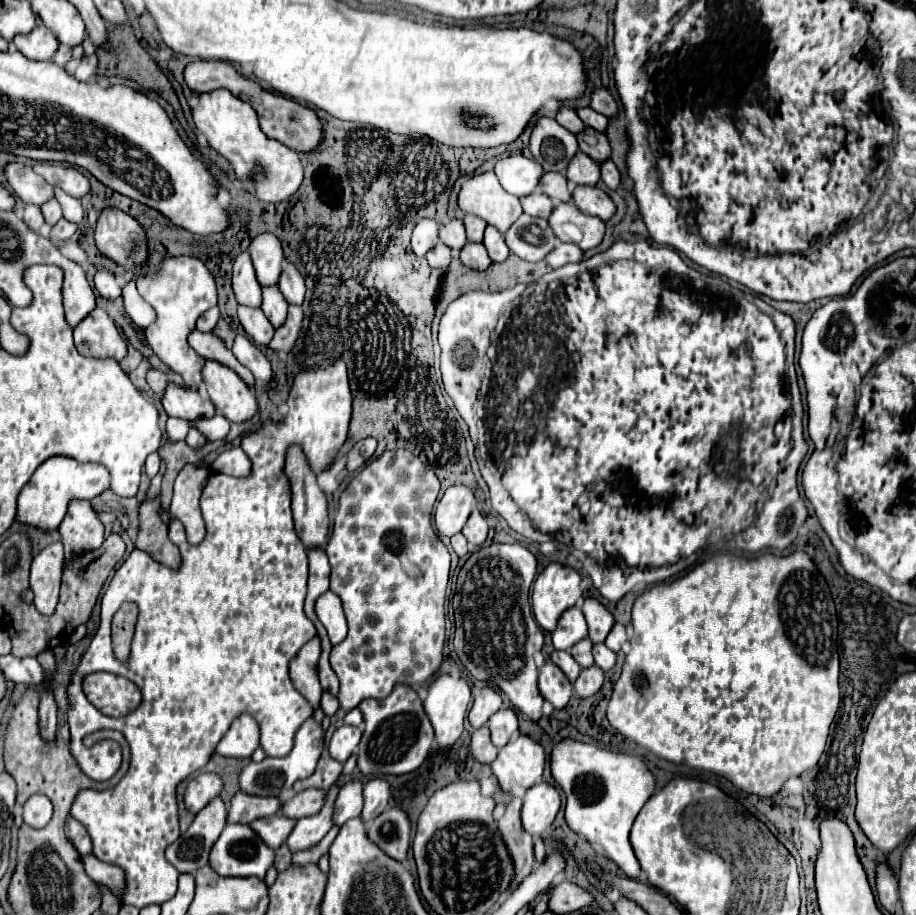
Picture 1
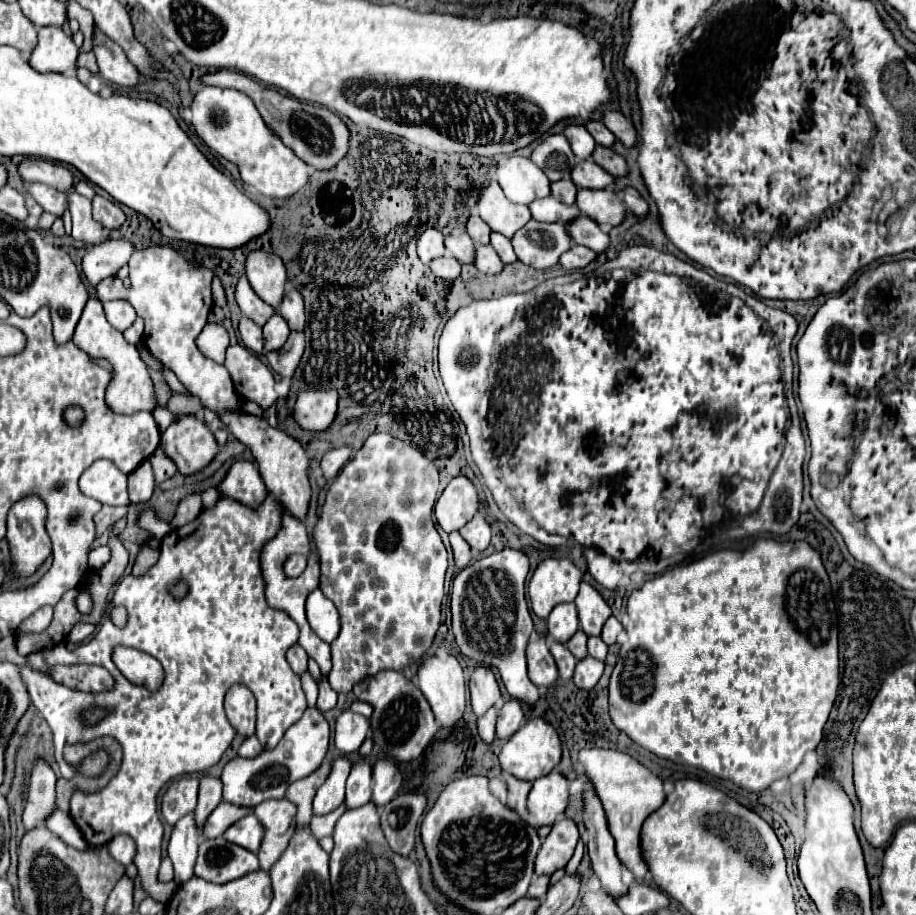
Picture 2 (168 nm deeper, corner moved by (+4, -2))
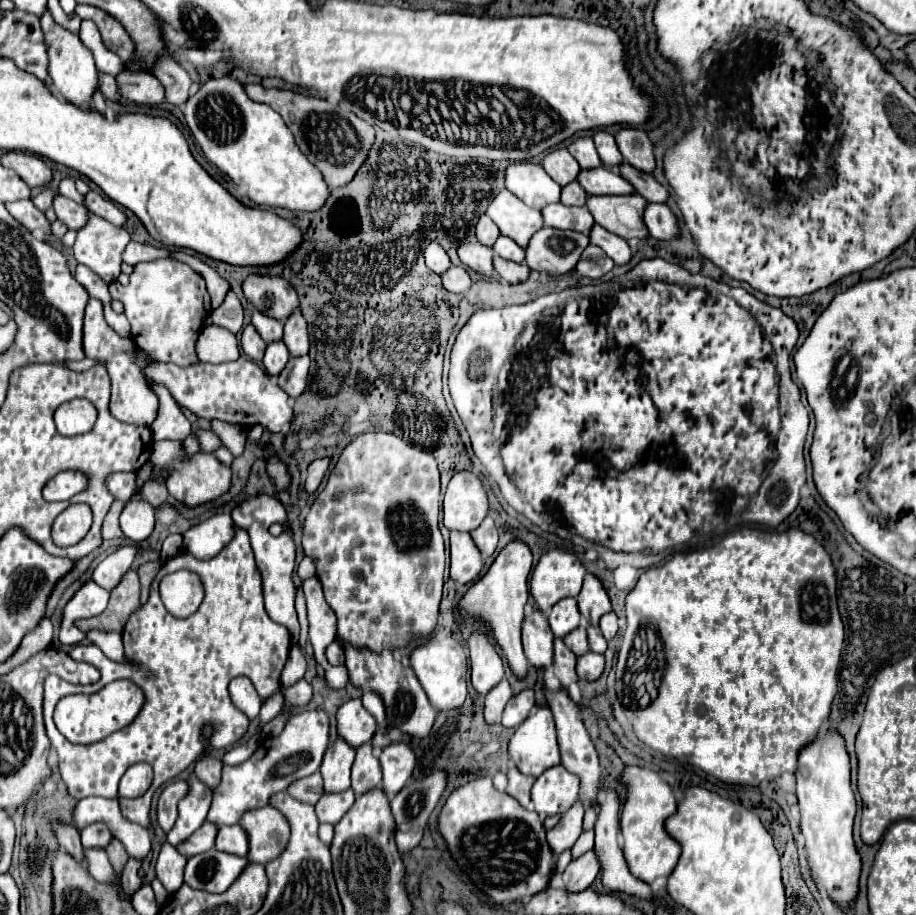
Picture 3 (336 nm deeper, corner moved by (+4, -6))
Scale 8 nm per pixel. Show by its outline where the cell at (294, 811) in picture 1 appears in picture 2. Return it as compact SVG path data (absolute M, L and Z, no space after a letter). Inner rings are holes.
M273 799L263 801L253 809L253 813L265 827L265 837L259 849L259 863L263 871L269 871L285 851L287 841L293 837L297 809L289 799Z

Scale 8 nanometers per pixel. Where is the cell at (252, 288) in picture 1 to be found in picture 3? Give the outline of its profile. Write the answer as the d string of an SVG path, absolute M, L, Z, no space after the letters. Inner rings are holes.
M259 311L253 313L253 319L251 321L253 321L255 329L259 331L259 335L263 337L263 341L273 343L273 341L281 341L283 339L283 325L285 323L277 321L277 319L271 319L271 317L265 317Z

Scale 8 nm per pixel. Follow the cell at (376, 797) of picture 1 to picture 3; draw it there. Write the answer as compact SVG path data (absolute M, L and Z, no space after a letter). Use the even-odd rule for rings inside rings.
M391 743L383 749L379 761L383 769L383 791L393 797L411 777L415 769L415 753L407 743Z

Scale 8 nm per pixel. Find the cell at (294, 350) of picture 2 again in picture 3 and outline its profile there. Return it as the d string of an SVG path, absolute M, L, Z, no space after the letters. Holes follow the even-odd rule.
M303 355L289 359L287 367L277 377L277 383L291 399L295 399L305 391L307 377L309 377L309 357Z

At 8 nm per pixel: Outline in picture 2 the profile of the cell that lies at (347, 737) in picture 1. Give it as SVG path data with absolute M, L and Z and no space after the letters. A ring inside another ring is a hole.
M345 711L337 717L337 723L335 723L335 747L343 755L355 753L365 741L367 731L369 731L369 719L353 711Z

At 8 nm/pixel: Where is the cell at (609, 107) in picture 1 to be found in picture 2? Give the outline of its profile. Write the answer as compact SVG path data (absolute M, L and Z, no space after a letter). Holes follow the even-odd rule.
M607 111L603 115L603 123L613 131L613 135L625 145L625 147L633 147L637 141L637 131L631 125L629 119L625 119L619 111Z

